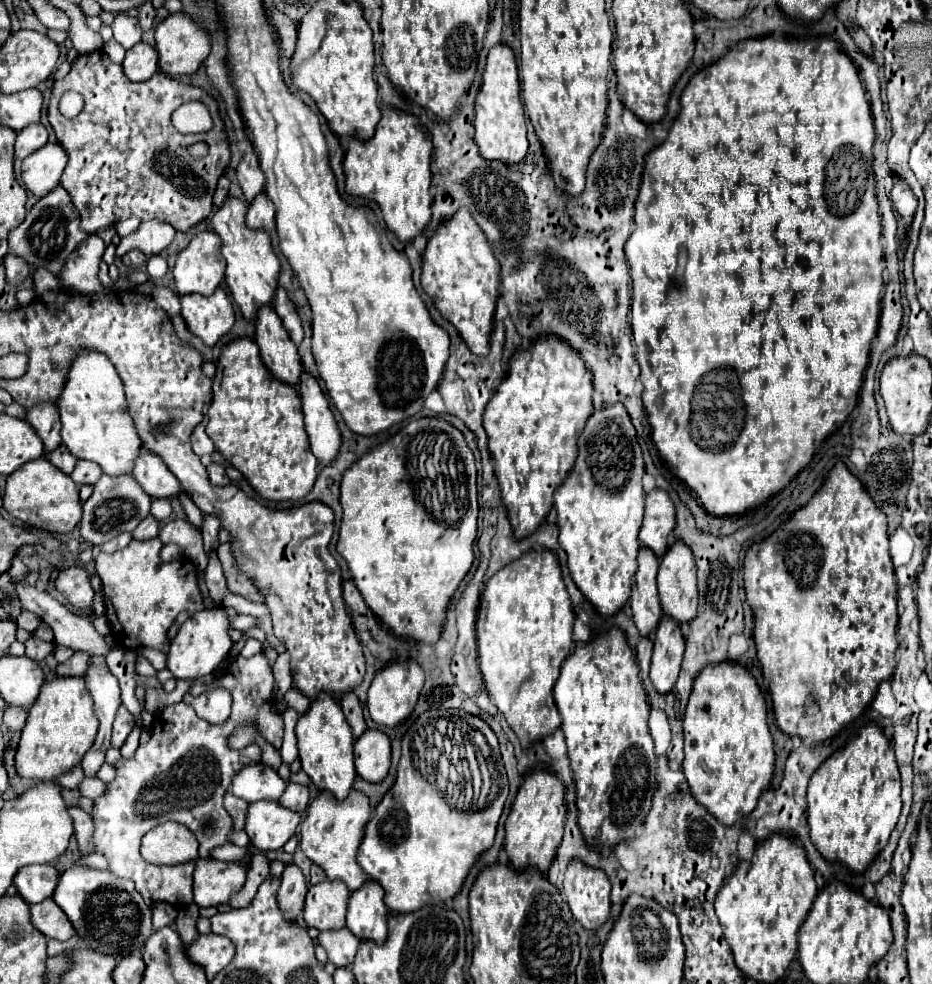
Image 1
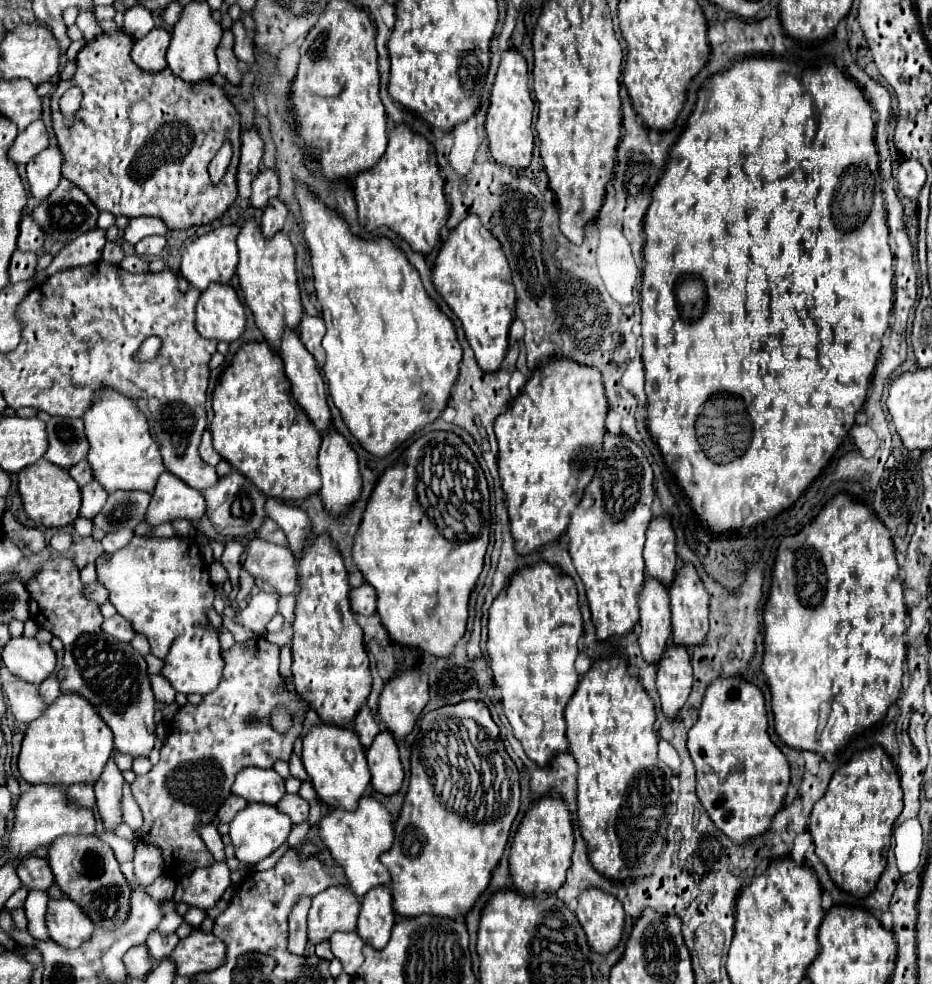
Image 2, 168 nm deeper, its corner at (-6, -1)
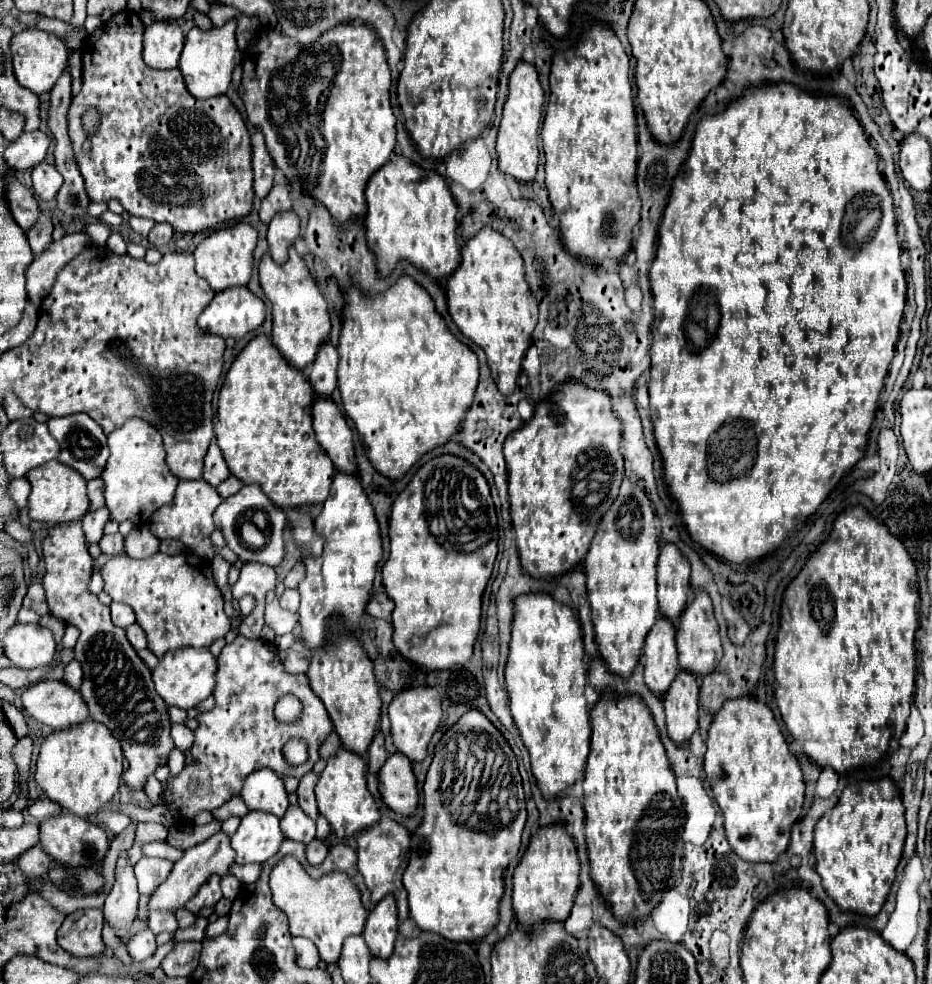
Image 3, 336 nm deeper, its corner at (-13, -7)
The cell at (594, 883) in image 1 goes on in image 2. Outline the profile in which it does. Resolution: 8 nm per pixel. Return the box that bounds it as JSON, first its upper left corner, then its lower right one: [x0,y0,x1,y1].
[576,887,624,955]

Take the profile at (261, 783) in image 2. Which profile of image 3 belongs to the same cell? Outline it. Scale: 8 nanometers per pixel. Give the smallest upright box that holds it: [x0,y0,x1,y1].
[241,769,289,817]

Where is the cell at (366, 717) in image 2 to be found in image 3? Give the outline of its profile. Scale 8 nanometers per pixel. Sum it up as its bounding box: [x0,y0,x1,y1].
[365,731,389,775]

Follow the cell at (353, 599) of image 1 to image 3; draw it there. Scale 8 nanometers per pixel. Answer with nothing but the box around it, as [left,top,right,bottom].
[367,593,393,621]

